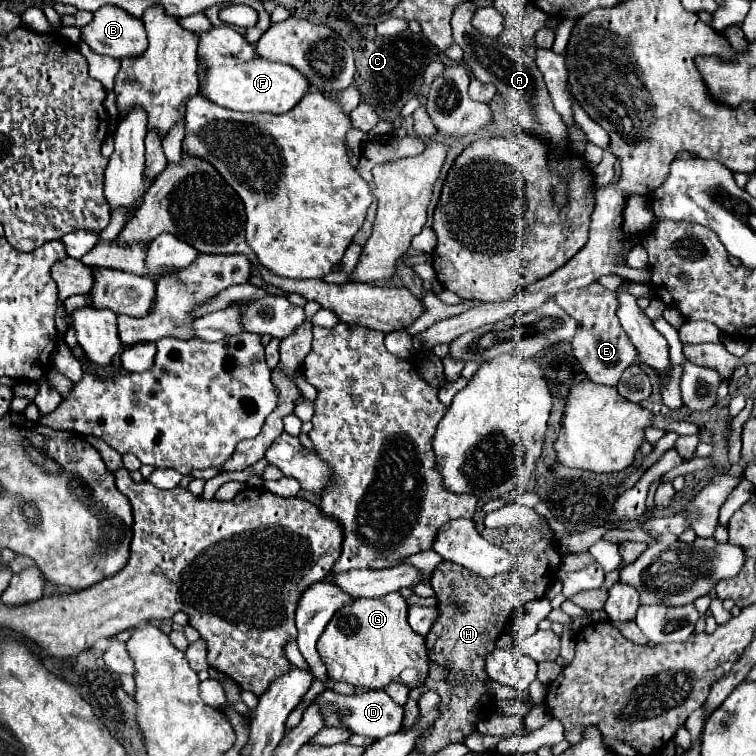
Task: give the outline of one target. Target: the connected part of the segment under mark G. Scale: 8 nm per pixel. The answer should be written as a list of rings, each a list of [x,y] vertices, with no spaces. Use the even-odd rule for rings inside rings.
[[[400,593],[380,599],[354,599],[344,605],[318,639],[318,653],[330,679],[346,681],[354,687],[382,689],[392,681],[416,687],[426,679],[424,637],[418,637],[408,625],[408,603]]]

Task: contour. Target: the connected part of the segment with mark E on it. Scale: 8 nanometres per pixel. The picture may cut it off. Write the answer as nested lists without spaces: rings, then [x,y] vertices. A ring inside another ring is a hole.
[[[606,287],[574,289],[568,293],[560,293],[556,297],[556,303],[580,325],[580,331],[572,341],[572,349],[582,371],[586,371],[586,375],[598,385],[616,385],[624,369],[636,361],[636,349],[616,317],[618,301],[614,297],[614,291],[608,291]]]

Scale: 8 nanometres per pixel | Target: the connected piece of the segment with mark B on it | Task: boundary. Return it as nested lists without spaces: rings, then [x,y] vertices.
[[[114,5],[100,7],[94,19],[80,31],[82,41],[88,43],[94,53],[114,59],[142,55],[148,45],[142,19]]]

